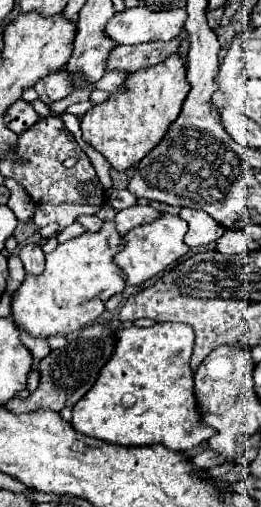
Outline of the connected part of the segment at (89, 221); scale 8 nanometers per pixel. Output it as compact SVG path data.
M80 215L76 217L76 221L86 229L86 231L98 231L102 227L102 219L98 219L96 215Z

